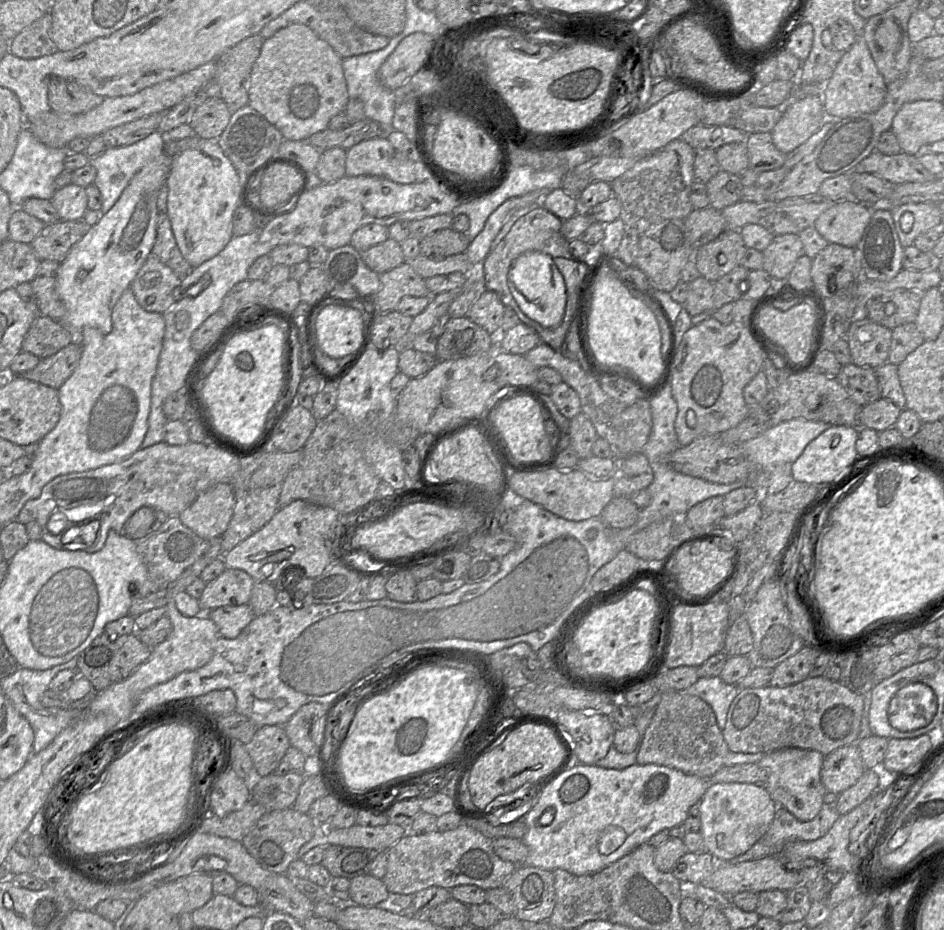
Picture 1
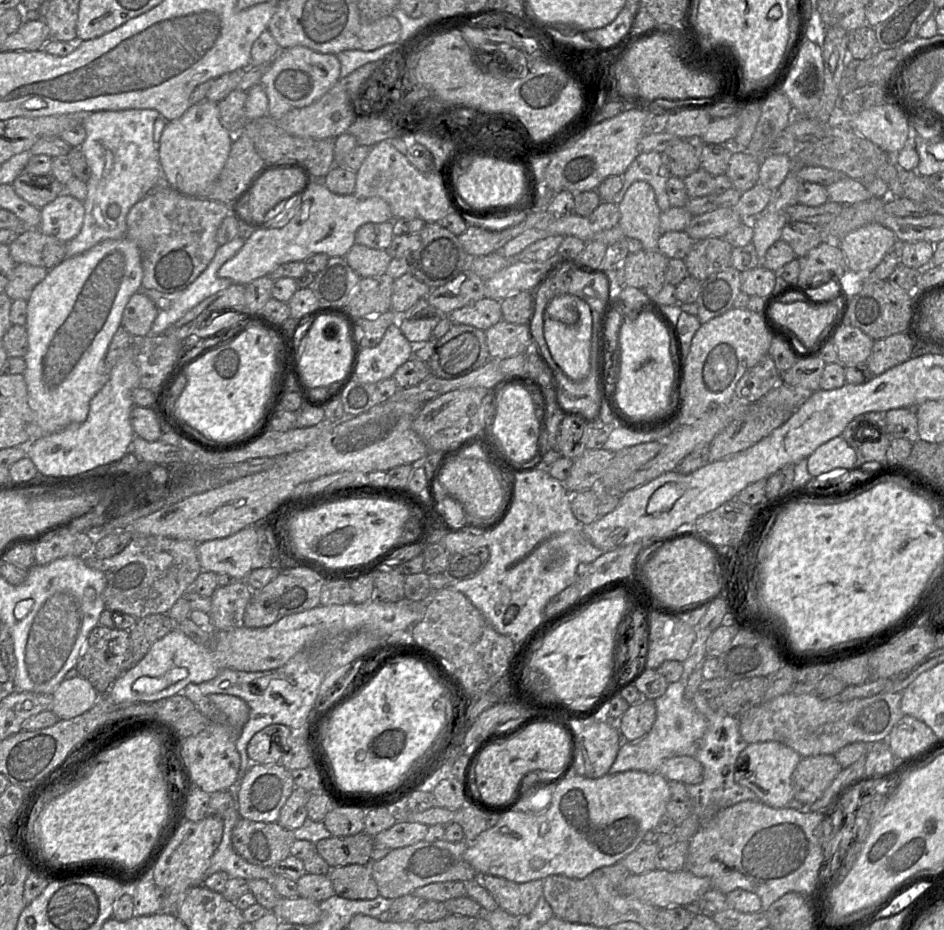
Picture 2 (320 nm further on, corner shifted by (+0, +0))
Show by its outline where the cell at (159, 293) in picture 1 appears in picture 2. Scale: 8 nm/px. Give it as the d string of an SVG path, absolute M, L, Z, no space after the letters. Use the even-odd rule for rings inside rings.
M138 291L129 299L123 315L122 326L133 338L142 338L151 334L151 328L158 310L154 302Z

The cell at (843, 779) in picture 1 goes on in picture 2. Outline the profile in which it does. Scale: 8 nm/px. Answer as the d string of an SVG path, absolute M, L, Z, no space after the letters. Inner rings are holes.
M834 755L801 758L791 776L794 799L804 805L813 804L841 770Z

